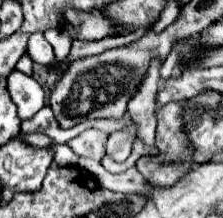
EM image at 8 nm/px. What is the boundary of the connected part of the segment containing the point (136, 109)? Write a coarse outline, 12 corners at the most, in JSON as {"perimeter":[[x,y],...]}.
{"perimeter":[[163,59],[149,61],[147,77],[128,102],[138,137],[155,146],[155,101]]}

